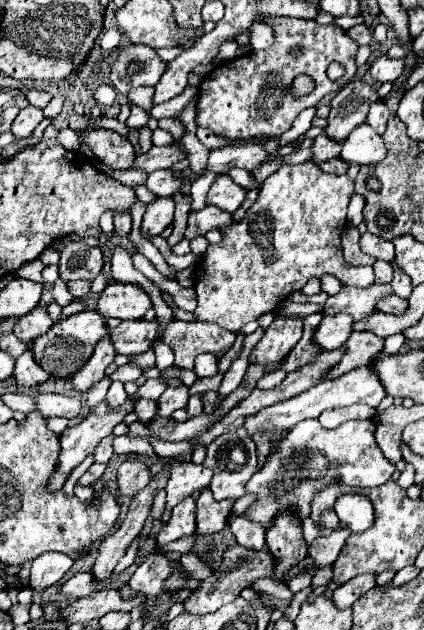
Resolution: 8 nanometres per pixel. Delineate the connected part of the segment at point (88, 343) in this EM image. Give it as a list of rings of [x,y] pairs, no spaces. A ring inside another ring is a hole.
[[[84,310],[70,318],[54,322],[54,326],[48,330],[48,334],[44,334],[36,342],[32,342],[32,352],[34,352],[36,362],[54,378],[72,378],[90,360],[96,344],[106,336],[108,336],[106,320],[94,310]]]

